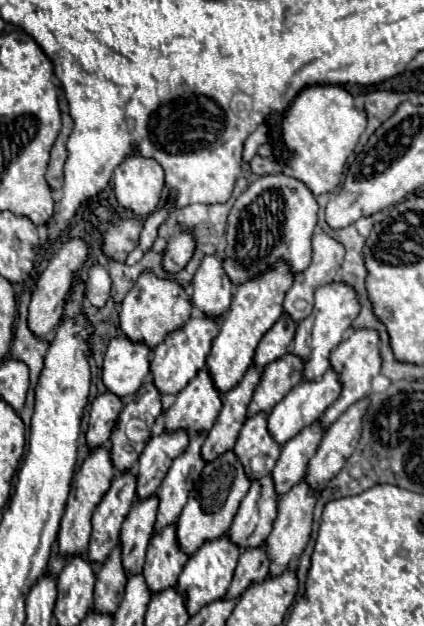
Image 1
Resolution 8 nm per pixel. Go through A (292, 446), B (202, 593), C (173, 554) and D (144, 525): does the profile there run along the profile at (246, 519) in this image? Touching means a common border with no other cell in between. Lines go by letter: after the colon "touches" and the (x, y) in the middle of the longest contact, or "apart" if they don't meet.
A: touches (274, 484)
B: touches (234, 541)
C: apart
D: apart

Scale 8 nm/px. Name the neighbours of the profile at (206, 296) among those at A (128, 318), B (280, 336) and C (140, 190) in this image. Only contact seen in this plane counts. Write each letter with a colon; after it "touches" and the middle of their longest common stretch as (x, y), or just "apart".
A: touches (191, 300)
B: apart
C: apart

